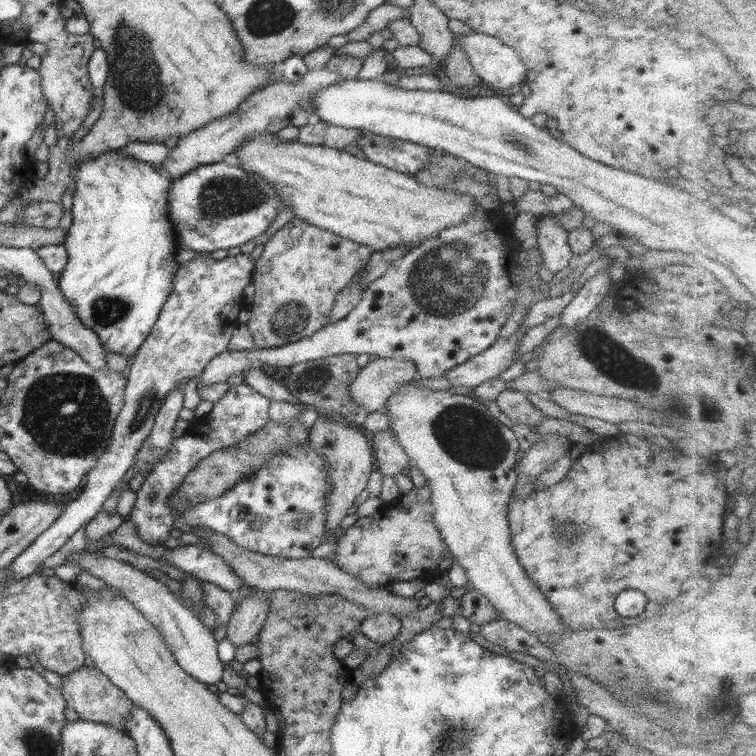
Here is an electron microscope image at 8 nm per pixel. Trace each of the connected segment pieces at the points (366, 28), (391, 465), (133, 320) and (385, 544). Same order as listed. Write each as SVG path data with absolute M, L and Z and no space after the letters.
M383 3L376 6L367 14L362 24L354 30L345 32L347 42L366 40L369 34L384 30L392 21L398 20L407 15L407 10L397 5Z
M389 428L368 436L368 439L382 475L393 477L410 464L407 454Z
M121 149L87 157L75 166L70 210L73 222L62 243L67 263L56 275L56 284L75 318L97 335L103 351L131 358L149 336L161 306L171 293L173 274L179 265L175 260L178 249L174 225L167 214L171 177L159 165L123 157Z
M428 485L414 487L408 492L399 496L401 502L397 508L385 510L381 518L375 522L375 516L365 516L358 518L350 527L342 530L339 541L336 542L337 549L333 556L329 558L335 566L339 566L343 572L351 575L359 582L363 582L369 587L386 586L389 582L399 582L411 580L412 577L421 576L425 570L448 570L454 562L451 553L447 551L445 541L441 539L435 523L433 523L433 508L430 501Z

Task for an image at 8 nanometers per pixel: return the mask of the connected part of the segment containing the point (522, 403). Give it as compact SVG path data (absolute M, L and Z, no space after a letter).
M503 390L494 400L499 410L517 424L538 425L545 415L527 400L525 393L516 390Z

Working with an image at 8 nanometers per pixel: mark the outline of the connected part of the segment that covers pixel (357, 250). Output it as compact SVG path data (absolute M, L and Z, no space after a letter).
M291 218L277 230L264 245L263 252L254 261L250 284L255 289L249 308L249 319L244 324L251 333L257 348L279 348L311 336L329 323L329 311L338 293L357 275L372 256L372 250L352 240L347 240L308 224L299 218Z

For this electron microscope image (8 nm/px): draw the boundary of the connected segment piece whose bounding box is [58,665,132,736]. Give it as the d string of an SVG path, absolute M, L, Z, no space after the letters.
M81 665L79 669L61 675L59 693L66 702L66 707L75 711L78 719L100 723L128 736L126 721L132 716L132 702L125 697L121 689L113 686L111 681L94 666Z

